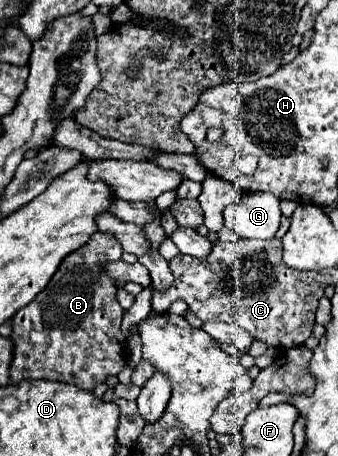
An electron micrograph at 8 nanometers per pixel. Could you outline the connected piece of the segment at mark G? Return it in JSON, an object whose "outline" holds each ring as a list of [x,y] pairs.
{"outline":[[[243,192],[237,202],[223,210],[225,226],[231,228],[239,238],[273,238],[279,220],[279,198],[271,192]]]}

